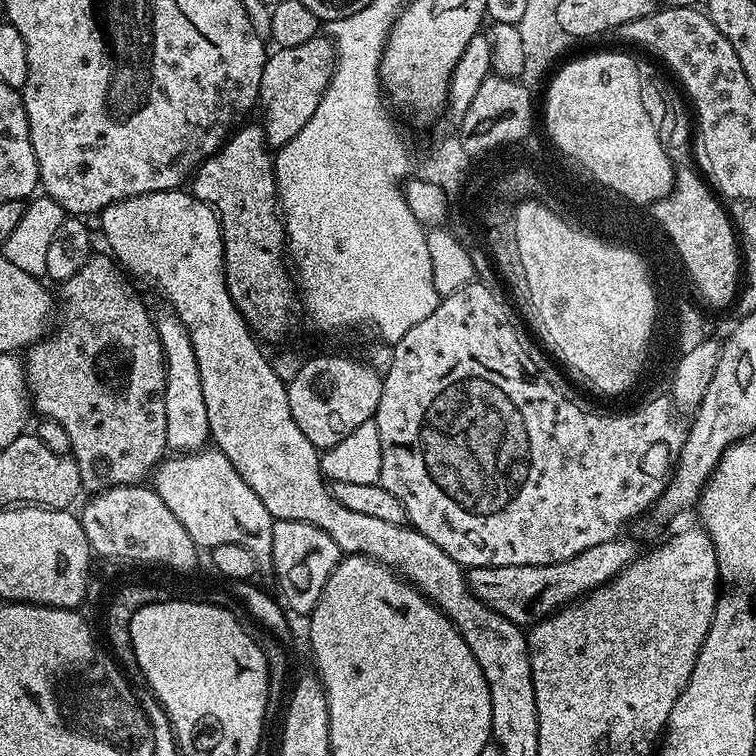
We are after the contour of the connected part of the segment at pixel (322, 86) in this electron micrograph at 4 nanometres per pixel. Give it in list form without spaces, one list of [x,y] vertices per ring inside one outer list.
[[[318,34],[310,38],[310,42],[301,42],[299,46],[276,48],[265,59],[260,83],[258,112],[264,115],[262,127],[268,147],[278,150],[310,122],[314,110],[318,110],[318,102],[322,102],[322,94],[326,94],[326,86],[334,74],[336,65],[336,47],[327,35]]]

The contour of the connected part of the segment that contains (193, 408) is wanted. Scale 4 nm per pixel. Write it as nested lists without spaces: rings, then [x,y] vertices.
[[[174,314],[155,317],[156,333],[164,351],[164,413],[166,414],[166,442],[173,453],[199,452],[210,440],[210,418],[206,418],[206,398],[202,398],[202,378],[198,374],[198,358],[194,358],[194,346],[184,323]]]

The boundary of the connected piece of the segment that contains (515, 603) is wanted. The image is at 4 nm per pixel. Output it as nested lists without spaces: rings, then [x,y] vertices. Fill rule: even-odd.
[[[582,550],[566,562],[543,564],[542,566],[482,566],[466,572],[468,585],[474,595],[486,606],[490,606],[502,618],[521,626],[537,624],[547,616],[587,596],[596,588],[596,552]]]

